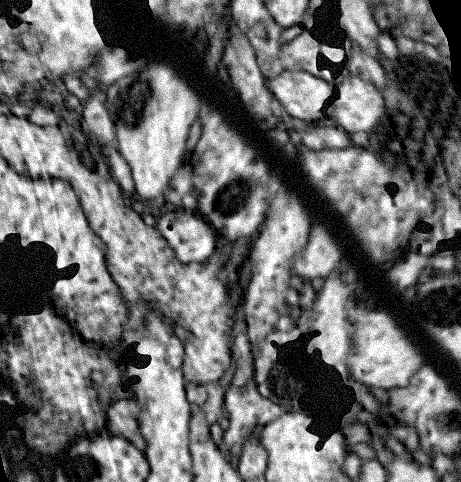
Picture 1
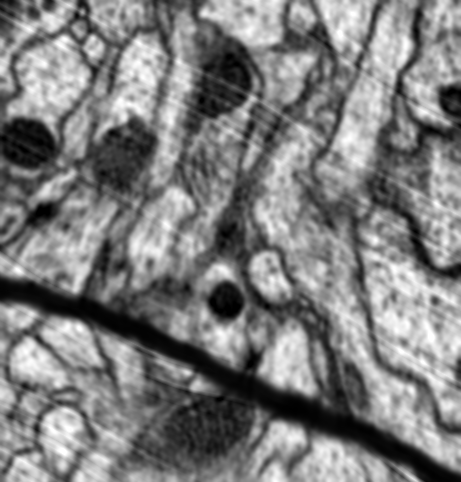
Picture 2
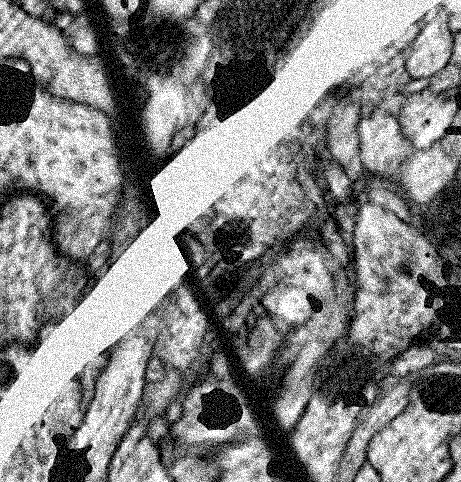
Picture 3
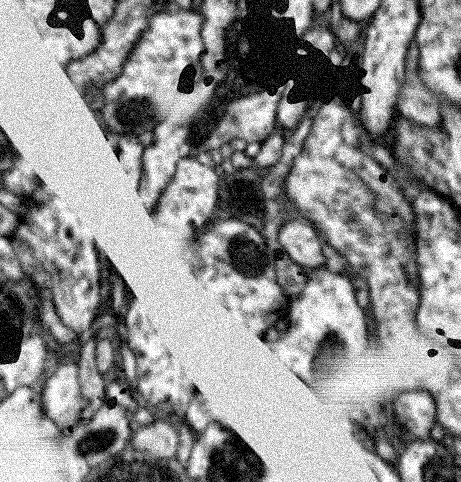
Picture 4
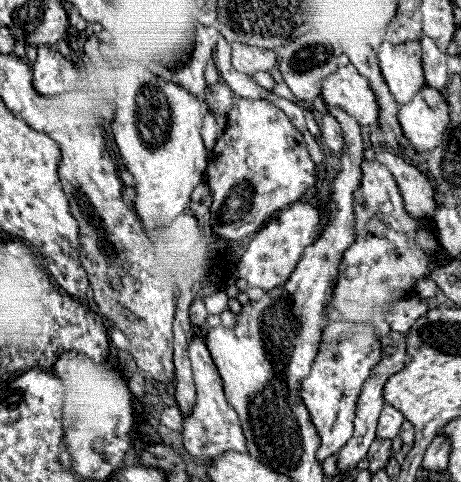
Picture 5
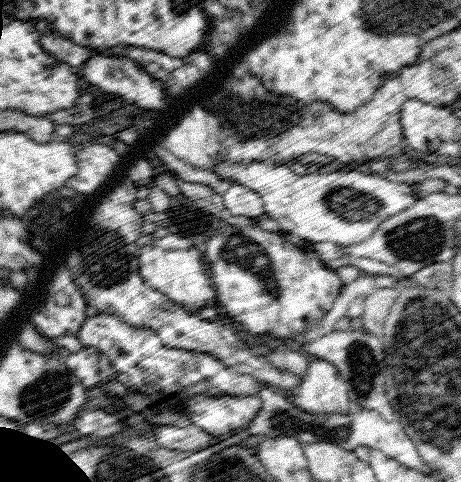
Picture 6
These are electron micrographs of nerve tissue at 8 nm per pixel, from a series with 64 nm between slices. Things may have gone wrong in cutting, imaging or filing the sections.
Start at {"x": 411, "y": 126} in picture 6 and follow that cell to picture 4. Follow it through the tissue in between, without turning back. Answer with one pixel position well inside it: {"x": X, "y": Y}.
{"x": 417, "y": 411}

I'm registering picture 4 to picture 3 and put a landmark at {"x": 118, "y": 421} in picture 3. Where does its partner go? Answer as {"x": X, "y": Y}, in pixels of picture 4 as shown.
{"x": 378, "y": 37}

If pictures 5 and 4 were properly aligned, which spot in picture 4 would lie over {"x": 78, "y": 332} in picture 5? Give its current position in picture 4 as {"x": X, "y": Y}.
{"x": 424, "y": 155}

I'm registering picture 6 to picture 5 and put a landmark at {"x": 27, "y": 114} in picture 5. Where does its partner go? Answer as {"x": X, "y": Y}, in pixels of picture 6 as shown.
{"x": 390, "y": 87}

